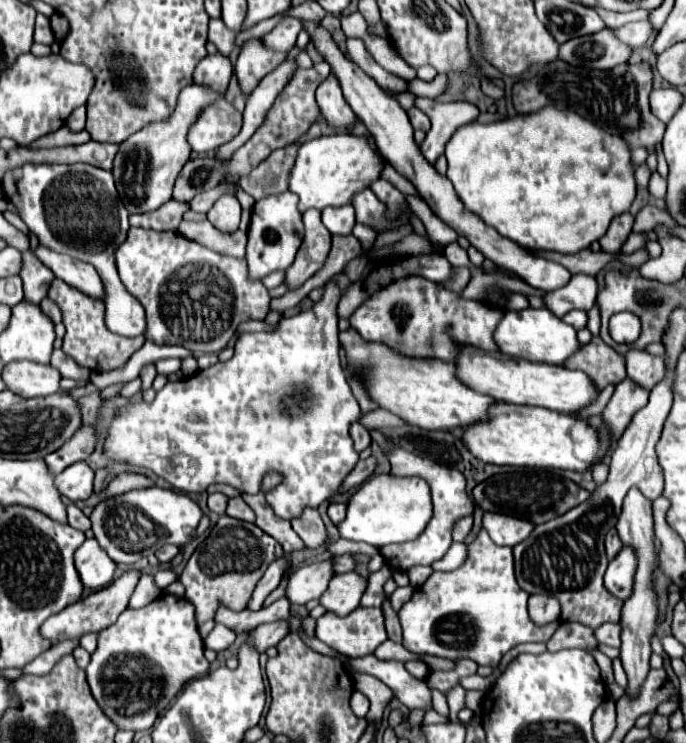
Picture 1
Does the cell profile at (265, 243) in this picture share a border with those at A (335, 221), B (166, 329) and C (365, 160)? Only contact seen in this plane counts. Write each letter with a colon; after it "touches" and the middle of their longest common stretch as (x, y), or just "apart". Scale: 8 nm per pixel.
A: apart
B: touches (248, 271)
C: touches (296, 200)

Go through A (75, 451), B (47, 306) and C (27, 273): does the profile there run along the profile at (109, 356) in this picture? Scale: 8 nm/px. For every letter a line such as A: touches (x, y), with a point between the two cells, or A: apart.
A: apart
B: touches (57, 306)
C: touches (48, 287)

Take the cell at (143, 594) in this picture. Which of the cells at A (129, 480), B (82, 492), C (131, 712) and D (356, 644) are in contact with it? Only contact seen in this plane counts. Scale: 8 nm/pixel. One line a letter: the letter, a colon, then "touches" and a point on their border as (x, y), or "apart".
A: apart
B: apart
C: touches (146, 604)
D: apart

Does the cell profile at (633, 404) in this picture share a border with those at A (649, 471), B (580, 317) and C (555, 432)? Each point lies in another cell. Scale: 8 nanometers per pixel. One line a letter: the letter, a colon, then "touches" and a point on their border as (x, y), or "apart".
A: touches (630, 419)
B: apart
C: touches (608, 445)

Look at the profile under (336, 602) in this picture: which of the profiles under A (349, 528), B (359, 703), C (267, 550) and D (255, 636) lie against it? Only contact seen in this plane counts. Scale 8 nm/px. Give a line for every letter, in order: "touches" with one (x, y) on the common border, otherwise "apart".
A: apart
B: apart
C: apart
D: apart

